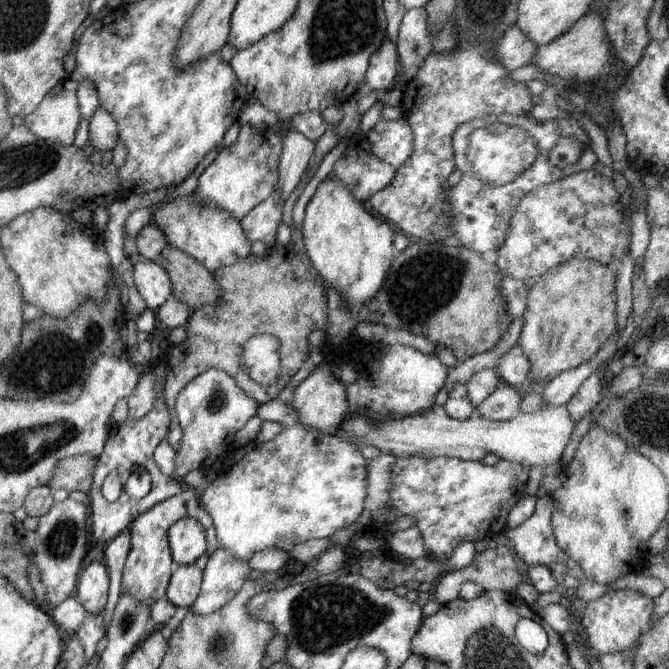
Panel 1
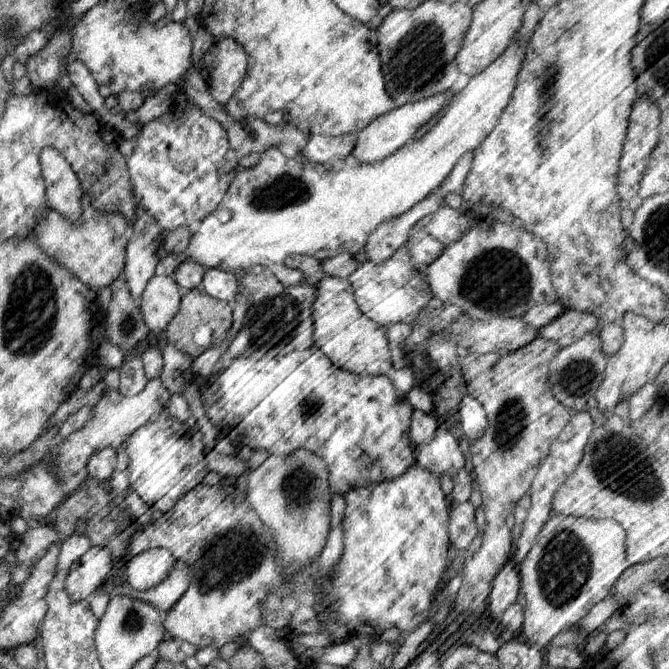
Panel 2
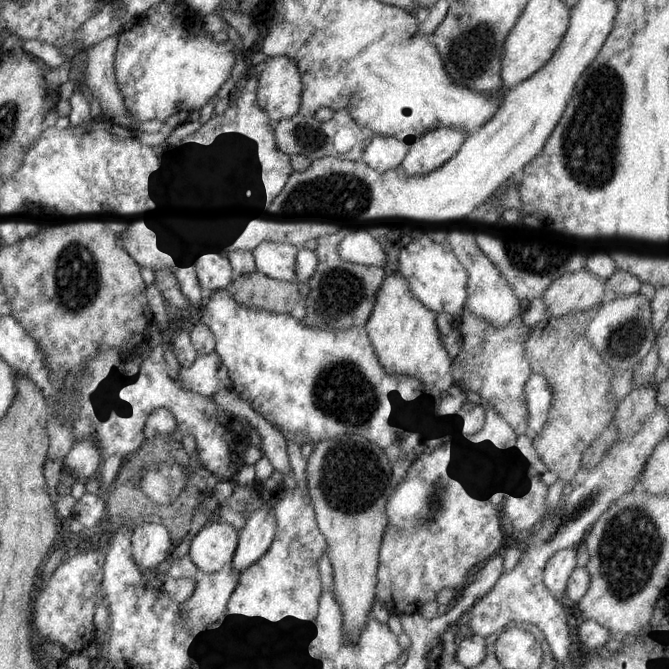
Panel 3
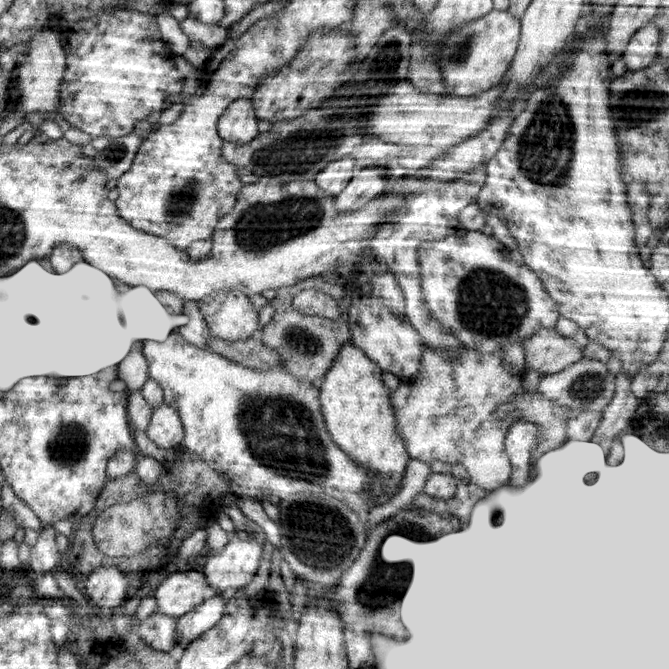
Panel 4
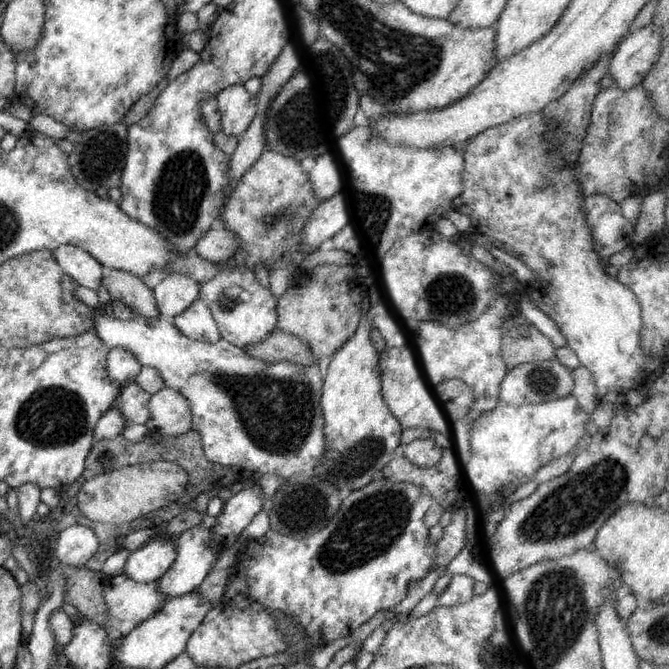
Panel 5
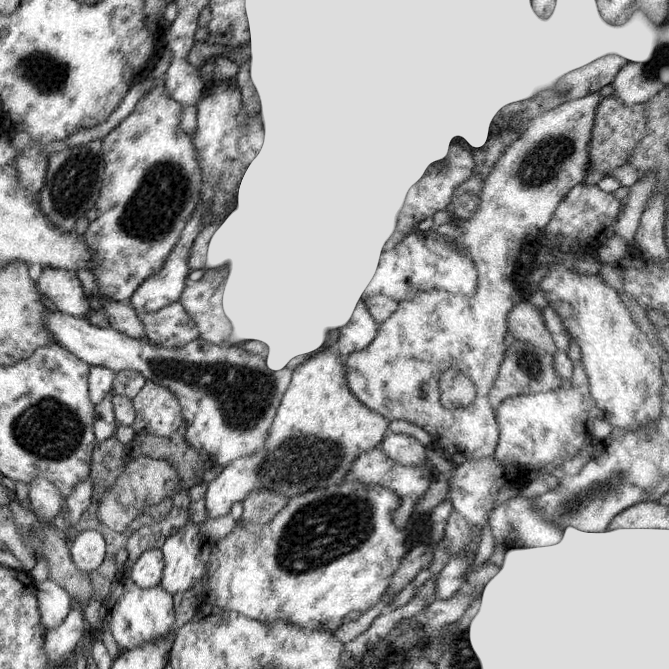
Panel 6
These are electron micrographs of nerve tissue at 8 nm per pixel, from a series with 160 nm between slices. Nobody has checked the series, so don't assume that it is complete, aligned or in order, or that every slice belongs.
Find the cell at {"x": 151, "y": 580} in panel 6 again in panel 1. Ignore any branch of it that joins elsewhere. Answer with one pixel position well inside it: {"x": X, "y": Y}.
{"x": 188, "y": 541}

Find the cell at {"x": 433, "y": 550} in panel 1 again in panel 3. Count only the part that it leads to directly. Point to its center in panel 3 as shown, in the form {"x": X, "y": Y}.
{"x": 441, "y": 523}

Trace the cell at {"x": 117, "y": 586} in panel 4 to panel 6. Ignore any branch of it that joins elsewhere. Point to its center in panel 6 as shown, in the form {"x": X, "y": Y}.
{"x": 89, "y": 550}

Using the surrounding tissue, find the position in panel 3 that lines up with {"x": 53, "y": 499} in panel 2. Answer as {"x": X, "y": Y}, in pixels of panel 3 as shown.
{"x": 120, "y": 465}

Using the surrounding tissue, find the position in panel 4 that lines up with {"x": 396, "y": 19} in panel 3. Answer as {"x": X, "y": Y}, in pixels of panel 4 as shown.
{"x": 362, "y": 43}

